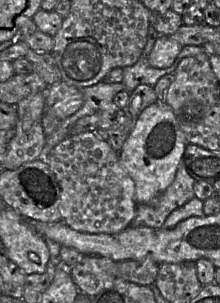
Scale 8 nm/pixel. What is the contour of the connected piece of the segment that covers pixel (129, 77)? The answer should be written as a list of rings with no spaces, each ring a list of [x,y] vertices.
[[[150,24],[147,34],[147,42],[139,60],[132,66],[123,68],[123,81],[125,90],[131,93],[136,87],[141,84],[154,86],[158,80],[166,74],[175,72],[178,64],[176,59],[174,63],[168,68],[154,68],[148,62],[148,56],[153,49],[155,41],[159,34],[155,28]]]

